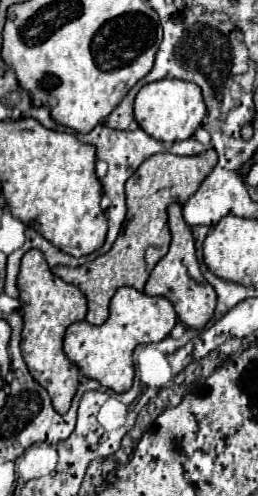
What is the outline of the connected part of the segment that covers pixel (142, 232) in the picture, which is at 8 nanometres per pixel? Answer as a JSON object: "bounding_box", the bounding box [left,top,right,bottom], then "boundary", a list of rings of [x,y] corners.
{"bounding_box":[50,149,218,325],"boundary":[[[208,149],[196,157],[178,157],[172,153],[158,153],[148,157],[136,173],[126,181],[126,221],[118,239],[106,255],[96,257],[92,263],[82,267],[52,267],[50,271],[58,275],[62,281],[76,285],[86,301],[88,313],[86,321],[92,325],[102,325],[108,319],[108,303],[116,289],[128,285],[138,291],[144,289],[154,265],[168,253],[170,245],[170,229],[168,229],[168,213],[166,207],[170,203],[186,203],[200,187],[200,183],[210,175],[218,161],[214,149]]]}

